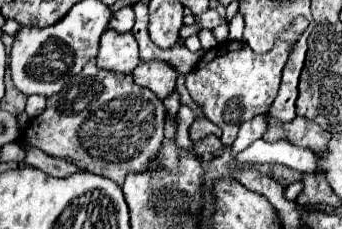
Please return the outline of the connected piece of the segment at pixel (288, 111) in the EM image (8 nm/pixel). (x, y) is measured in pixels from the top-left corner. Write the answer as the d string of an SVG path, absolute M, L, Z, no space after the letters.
M309 29L299 37L295 49L289 55L289 61L283 69L283 79L281 79L281 87L279 93L269 109L269 115L279 119L279 121L291 121L295 119L295 99L297 99L297 83L299 83L299 73L305 61L305 53L307 53L307 37L309 37Z

